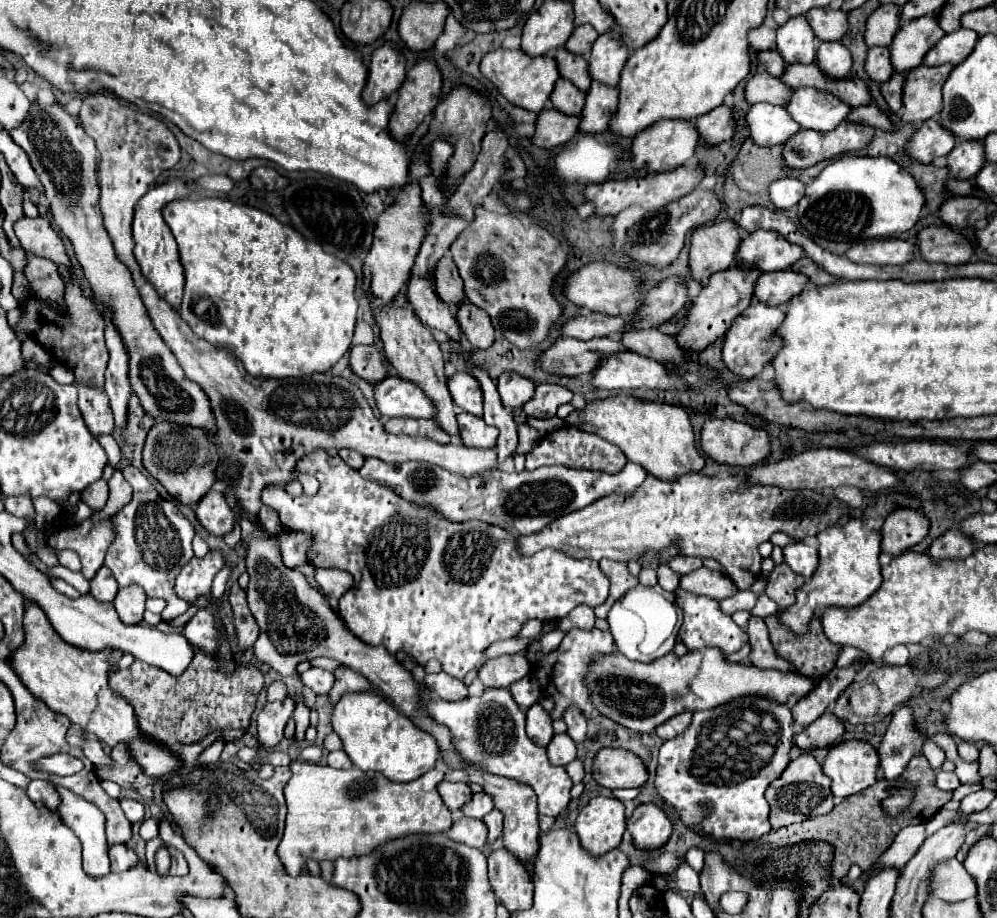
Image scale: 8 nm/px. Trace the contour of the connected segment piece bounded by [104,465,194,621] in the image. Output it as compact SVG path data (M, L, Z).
M128 465L122 469L124 479L132 485L134 495L132 501L126 503L110 521L116 525L116 541L108 547L104 565L112 571L114 579L118 581L118 587L130 587L140 585L148 597L160 597L166 599L164 609L164 621L170 621L184 611L188 611L190 603L180 601L172 589L172 581L180 573L180 569L192 559L192 539L194 539L194 527L190 521L180 513L180 509L158 495L158 491L152 487L146 475L142 475L136 467Z

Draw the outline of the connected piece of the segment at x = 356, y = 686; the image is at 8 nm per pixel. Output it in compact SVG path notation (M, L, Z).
M340 667L336 673L334 673L336 681L334 681L334 687L330 689L328 693L328 703L334 707L338 703L338 699L344 695L344 693L358 693L358 691L372 691L372 685L370 681L366 681L364 675L348 669L348 667Z

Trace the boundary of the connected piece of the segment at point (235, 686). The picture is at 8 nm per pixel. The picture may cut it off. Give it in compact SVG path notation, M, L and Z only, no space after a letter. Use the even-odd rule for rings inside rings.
M194 649L194 653L196 655L194 655L190 667L180 677L172 677L158 667L150 667L142 661L134 661L132 667L114 673L116 679L112 679L112 683L116 683L116 685L112 685L112 689L120 691L136 709L136 717L138 717L138 725L140 725L142 733L148 737L154 737L156 741L162 741L168 749L178 753L188 765L194 765L198 755L208 745L212 745L212 741L216 737L224 737L226 741L232 741L232 739L238 739L244 735L244 731L250 725L250 715L254 711L258 691L264 685L264 677L254 665L238 663L236 673L232 677L224 677L222 673L218 673L218 665L216 665L216 661L212 661L212 657L208 657L200 649Z

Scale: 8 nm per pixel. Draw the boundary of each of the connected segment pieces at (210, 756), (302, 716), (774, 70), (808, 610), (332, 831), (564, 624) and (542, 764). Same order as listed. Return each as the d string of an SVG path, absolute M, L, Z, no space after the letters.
M214 741L214 745L208 747L208 749L200 755L198 761L200 761L200 763L214 763L214 761L220 757L222 749L224 749L224 741Z
M296 705L294 713L292 713L292 717L296 721L296 735L294 735L296 741L304 741L304 733L308 729L308 713L310 711L306 705Z
M760 51L758 53L758 61L760 61L760 65L762 65L762 69L764 71L768 71L768 73L772 73L772 77L780 77L782 75L782 71L784 71L784 59L780 57L780 53L778 51Z
M850 519L844 527L828 527L818 533L818 553L820 565L818 571L806 581L806 587L796 591L796 603L778 613L780 625L790 629L796 635L804 635L808 631L810 619L818 607L844 607L852 609L862 605L882 583L878 555L880 555L880 533L868 531L864 521Z
M292 761L290 771L292 777L284 787L288 815L278 855L292 877L306 867L308 859L356 857L388 839L410 833L440 833L452 827L452 813L436 789L444 779L438 769L430 769L410 783L388 781L376 771L362 773L356 767L344 771L306 761Z
M578 605L576 609L572 609L572 613L568 613L568 617L558 621L556 629L564 631L564 633L568 633L570 629L584 629L584 631L588 631L588 629L594 627L594 621L596 621L594 611L588 605Z
M416 665L412 677L422 691L422 709L440 725L448 727L452 735L452 745L456 753L474 767L480 767L486 773L514 779L518 783L530 785L538 795L538 813L556 817L570 803L572 779L564 767L550 765L546 749L534 745L524 731L526 715L520 711L508 689L486 689L480 697L464 697L460 701L444 701L426 693L424 687L424 667Z

